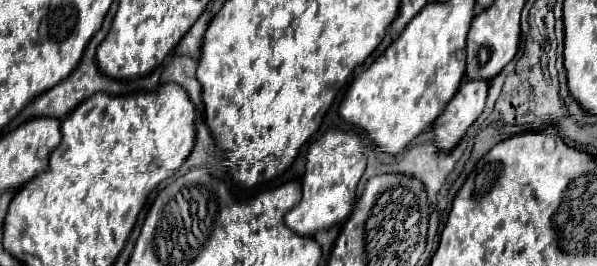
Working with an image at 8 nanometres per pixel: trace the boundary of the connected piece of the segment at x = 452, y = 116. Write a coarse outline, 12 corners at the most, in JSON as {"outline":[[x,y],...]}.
{"outline":[[463,81],[433,123],[435,145],[449,153],[481,115],[487,81]]}

